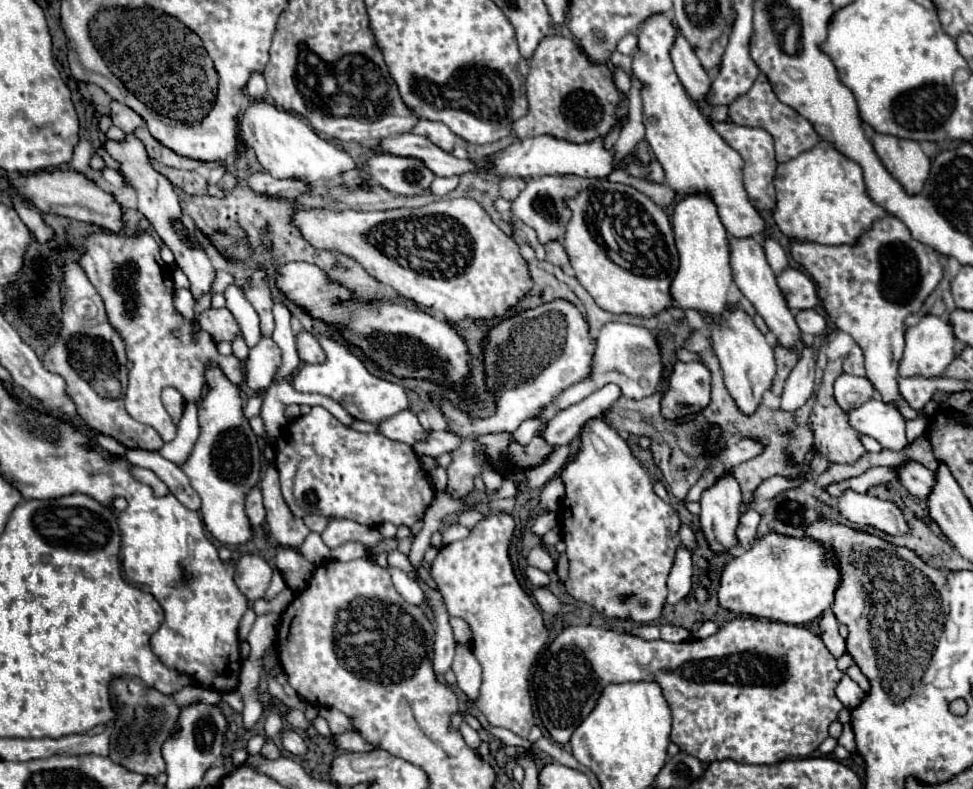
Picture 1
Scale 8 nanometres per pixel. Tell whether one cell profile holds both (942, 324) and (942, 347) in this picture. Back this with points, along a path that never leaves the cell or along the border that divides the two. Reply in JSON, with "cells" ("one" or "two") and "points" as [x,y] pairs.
{"cells":"one","points":[[942,336]]}

